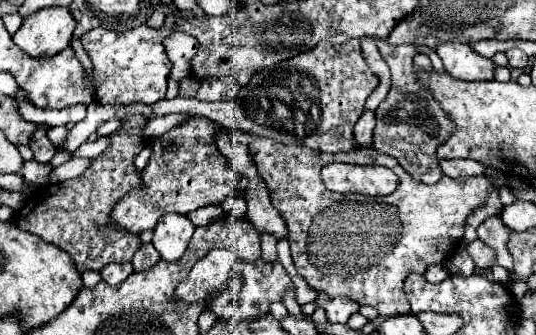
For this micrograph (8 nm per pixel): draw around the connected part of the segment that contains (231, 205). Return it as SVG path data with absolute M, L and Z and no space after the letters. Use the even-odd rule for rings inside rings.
M231 197L221 207L224 214L233 219L244 218L247 212L247 204L243 197Z

